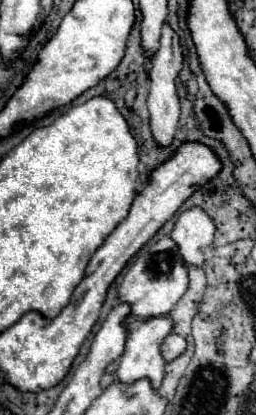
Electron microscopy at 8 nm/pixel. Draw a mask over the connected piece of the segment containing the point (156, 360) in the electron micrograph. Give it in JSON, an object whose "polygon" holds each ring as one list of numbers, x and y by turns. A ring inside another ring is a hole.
{"polygon":[[152,317,152,319,138,319,131,323,128,327,130,335,126,341,126,351,120,357,120,367,116,371,116,379,122,383,134,383,138,379,150,379,152,387,158,389,164,377,164,357,160,353,160,345,164,343,164,339,174,331,174,323,170,317]]}

